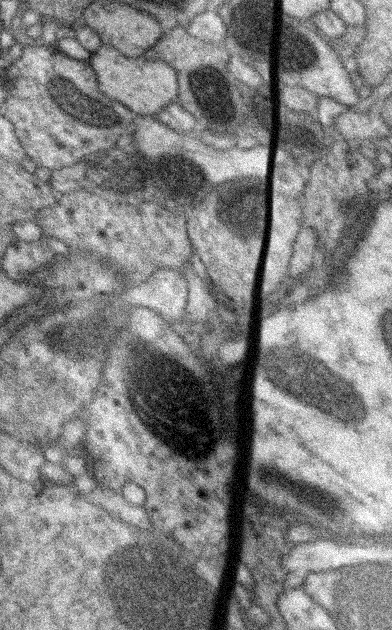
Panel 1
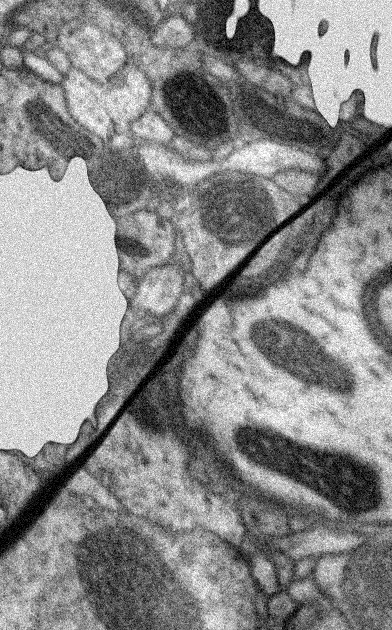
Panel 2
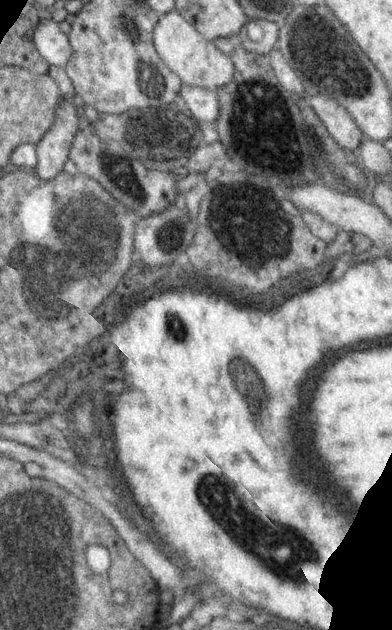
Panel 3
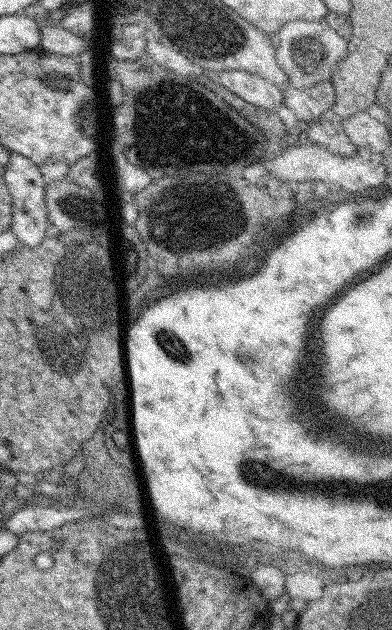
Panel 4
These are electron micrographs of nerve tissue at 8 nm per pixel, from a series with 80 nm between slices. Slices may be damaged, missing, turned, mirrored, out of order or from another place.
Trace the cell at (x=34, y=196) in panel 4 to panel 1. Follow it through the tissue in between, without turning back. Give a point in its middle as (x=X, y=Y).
(x=19, y=260)

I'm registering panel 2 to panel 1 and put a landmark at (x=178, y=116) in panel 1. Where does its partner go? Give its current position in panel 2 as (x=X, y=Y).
(x=156, y=123)

